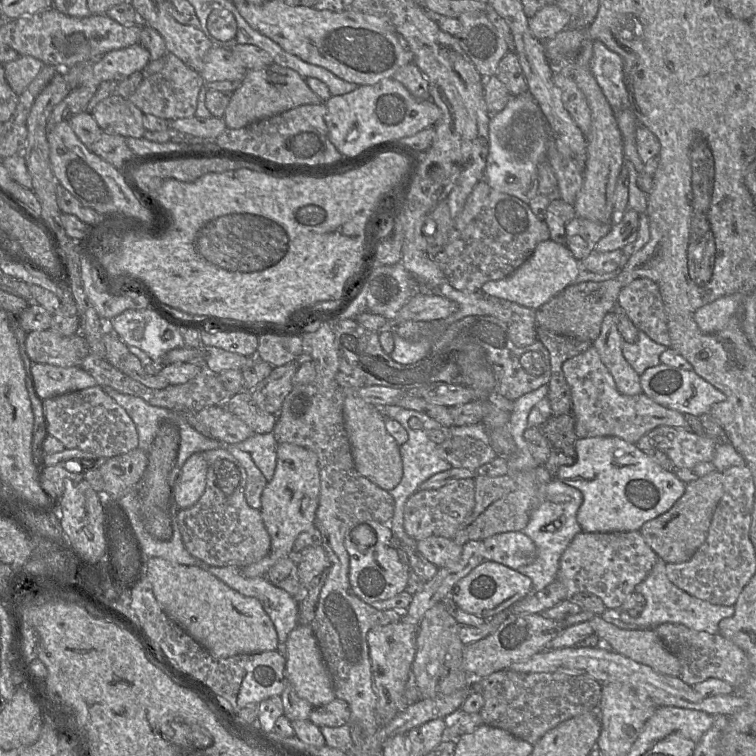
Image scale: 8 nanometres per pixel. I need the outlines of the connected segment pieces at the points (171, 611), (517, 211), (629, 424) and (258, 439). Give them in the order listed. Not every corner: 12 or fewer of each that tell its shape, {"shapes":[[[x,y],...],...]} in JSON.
{"shapes":[[[159,557],[144,575],[212,656],[277,650],[258,599]],[[481,180],[444,248],[446,281],[478,292],[548,239],[527,203]],[[593,345],[566,360],[580,439],[635,444],[684,414],[621,394]],[[273,432],[254,433],[235,444],[248,452],[267,481],[277,464]]]}

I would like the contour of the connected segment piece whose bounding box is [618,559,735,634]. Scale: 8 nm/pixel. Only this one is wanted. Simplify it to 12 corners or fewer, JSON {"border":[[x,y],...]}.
{"border":[[658,559],[635,587],[646,604],[637,618],[640,628],[678,623],[719,633],[734,605],[715,605],[673,584]]}

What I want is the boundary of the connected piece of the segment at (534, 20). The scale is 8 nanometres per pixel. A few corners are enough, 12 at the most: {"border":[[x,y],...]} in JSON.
{"border":[[556,3],[528,19],[540,41],[568,27],[571,16]]}

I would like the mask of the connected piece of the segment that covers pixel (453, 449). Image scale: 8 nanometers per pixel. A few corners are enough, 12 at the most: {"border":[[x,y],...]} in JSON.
{"border":[[448,437],[438,456],[452,468],[477,472],[497,457],[490,444]]}

